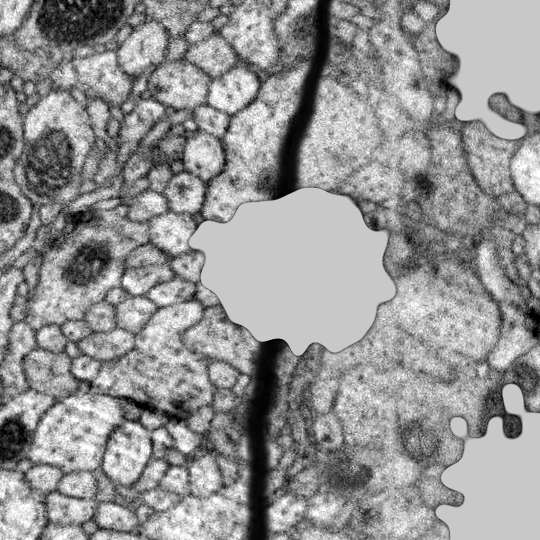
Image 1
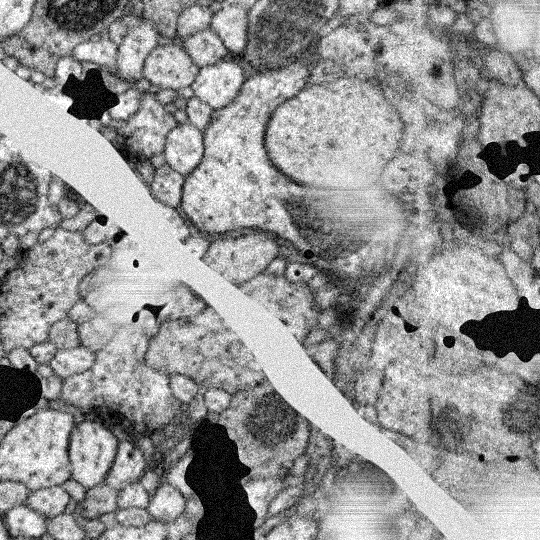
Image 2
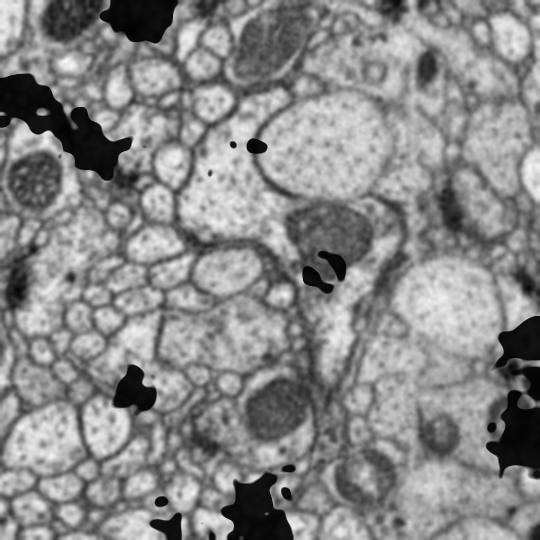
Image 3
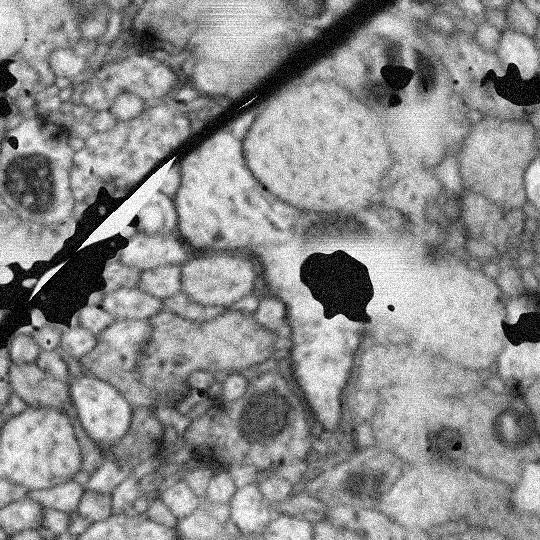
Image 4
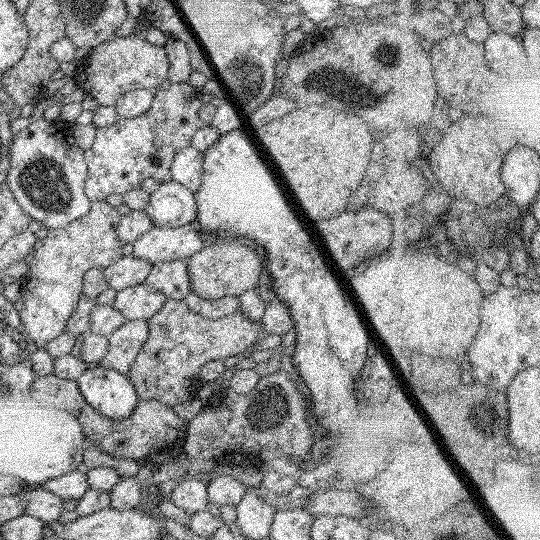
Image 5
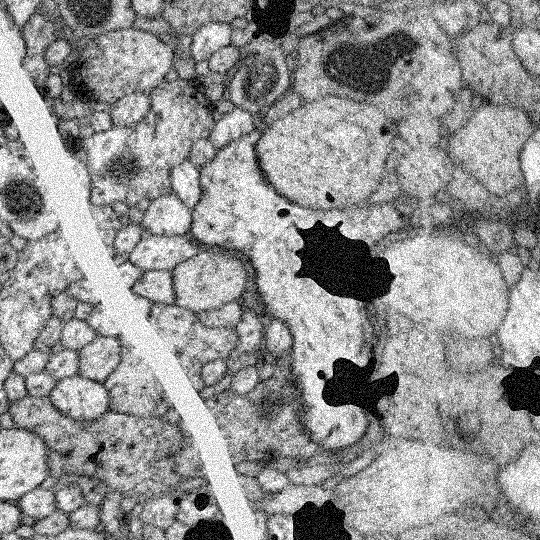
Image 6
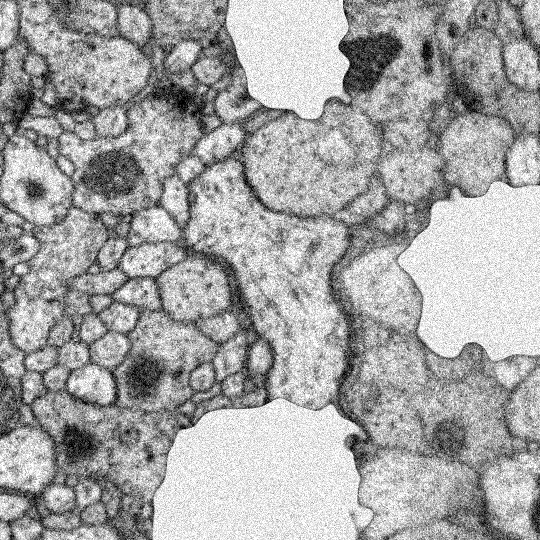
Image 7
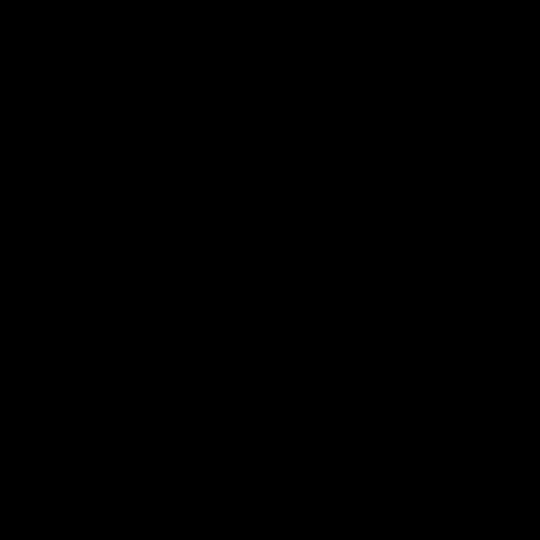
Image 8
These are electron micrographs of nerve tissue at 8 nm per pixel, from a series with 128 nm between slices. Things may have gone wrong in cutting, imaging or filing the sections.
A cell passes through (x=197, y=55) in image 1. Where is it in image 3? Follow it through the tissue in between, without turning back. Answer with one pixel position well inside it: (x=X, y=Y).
(x=202, y=66)

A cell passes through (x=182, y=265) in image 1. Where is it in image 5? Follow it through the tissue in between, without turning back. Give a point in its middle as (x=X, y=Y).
(x=171, y=279)

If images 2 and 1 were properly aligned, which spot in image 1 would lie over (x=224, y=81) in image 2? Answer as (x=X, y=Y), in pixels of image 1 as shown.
(x=241, y=94)

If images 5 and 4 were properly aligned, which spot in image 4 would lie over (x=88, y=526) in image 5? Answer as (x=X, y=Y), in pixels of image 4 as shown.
(x=84, y=539)

